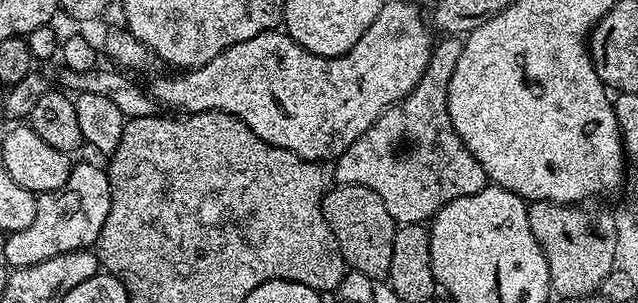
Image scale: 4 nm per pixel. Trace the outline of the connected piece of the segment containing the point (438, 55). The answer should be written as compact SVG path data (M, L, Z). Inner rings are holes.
M448 35L440 40L435 42L422 79L418 79L418 83L404 96L404 100L390 106L357 141L350 143L350 147L335 158L335 184L370 187L370 191L374 191L382 198L382 203L386 203L386 211L390 211L397 226L427 222L446 203L462 199L466 195L474 195L489 184L482 163L478 163L478 159L474 159L474 155L470 155L470 151L464 147L448 114L448 88L454 69L458 67L458 58L462 56L463 40L456 35ZM400 141L409 141L412 146L405 153L399 153L396 148Z

